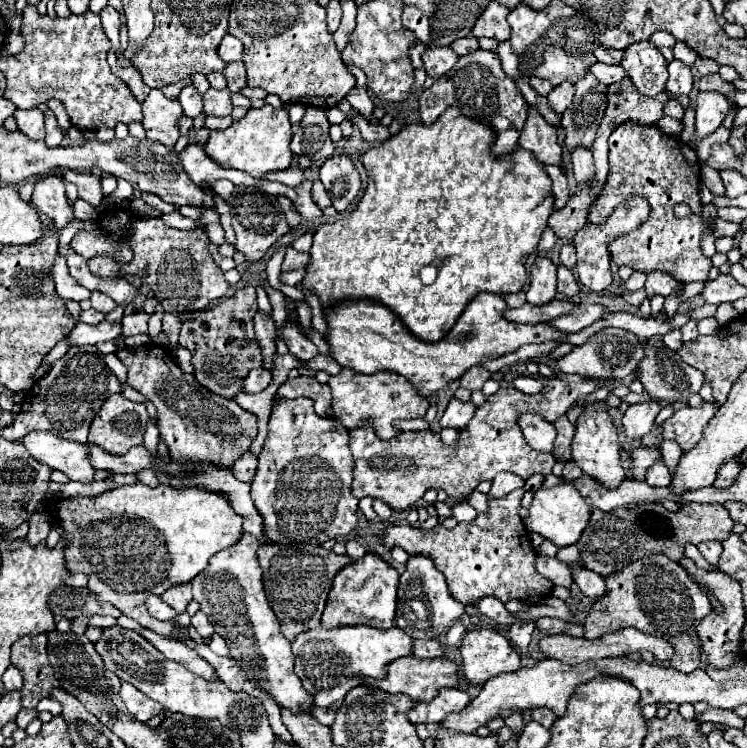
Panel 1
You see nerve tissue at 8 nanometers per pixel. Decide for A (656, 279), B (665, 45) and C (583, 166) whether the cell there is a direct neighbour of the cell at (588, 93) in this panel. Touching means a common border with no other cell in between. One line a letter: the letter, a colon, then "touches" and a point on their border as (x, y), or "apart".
A: apart
B: apart
C: touches (580, 147)

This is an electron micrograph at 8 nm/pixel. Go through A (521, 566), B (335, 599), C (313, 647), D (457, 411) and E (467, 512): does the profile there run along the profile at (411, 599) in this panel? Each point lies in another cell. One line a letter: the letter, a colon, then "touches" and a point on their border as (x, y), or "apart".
A: touches (444, 575)
B: touches (395, 600)
C: touches (404, 631)
D: apart
E: apart

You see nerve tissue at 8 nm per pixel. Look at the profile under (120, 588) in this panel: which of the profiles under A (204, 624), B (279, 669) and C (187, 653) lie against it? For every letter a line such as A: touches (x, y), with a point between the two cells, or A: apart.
A: apart
B: touches (216, 554)
C: touches (132, 619)

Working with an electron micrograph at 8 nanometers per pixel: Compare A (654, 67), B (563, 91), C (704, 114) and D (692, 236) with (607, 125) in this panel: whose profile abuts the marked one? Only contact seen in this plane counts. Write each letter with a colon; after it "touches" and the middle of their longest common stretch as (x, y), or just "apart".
A: touches (640, 91)
B: apart
C: apart
D: touches (610, 136)

